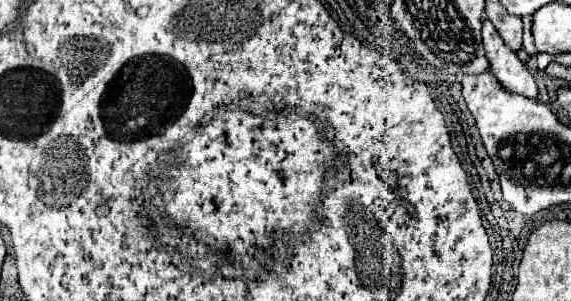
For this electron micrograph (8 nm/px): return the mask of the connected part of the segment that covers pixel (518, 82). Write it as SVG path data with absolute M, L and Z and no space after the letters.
M483 20L483 46L485 56L491 64L491 74L501 82L501 86L519 96L527 96L531 100L537 98L537 84L527 66L519 60L519 56L505 46L503 38L497 34L497 28L489 24L489 20Z

